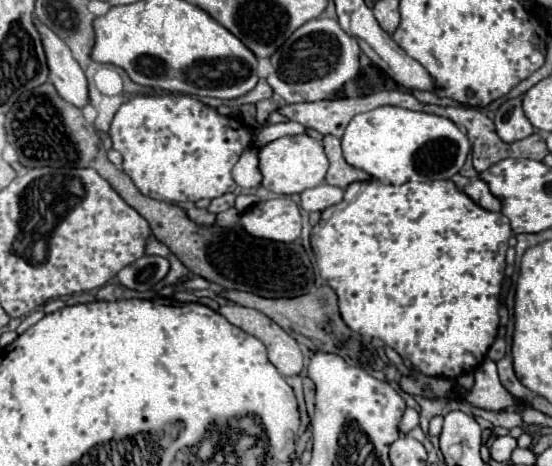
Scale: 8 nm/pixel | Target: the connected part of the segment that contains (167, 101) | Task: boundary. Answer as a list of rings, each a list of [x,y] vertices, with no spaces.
[[[183,94],[167,96],[133,96],[115,114],[109,136],[113,148],[123,156],[123,172],[133,180],[141,194],[165,202],[197,202],[201,198],[219,198],[235,192],[237,184],[231,178],[231,168],[239,156],[251,148],[251,132],[231,116],[221,116],[215,108]]]

